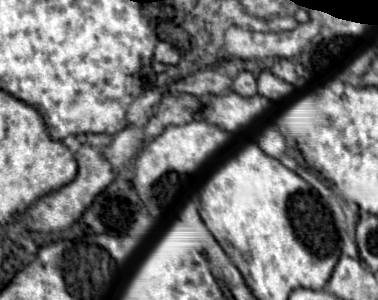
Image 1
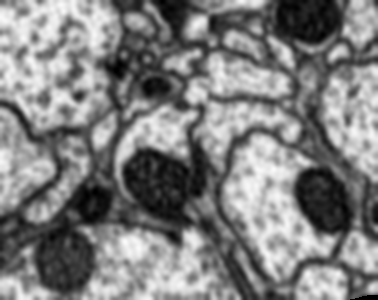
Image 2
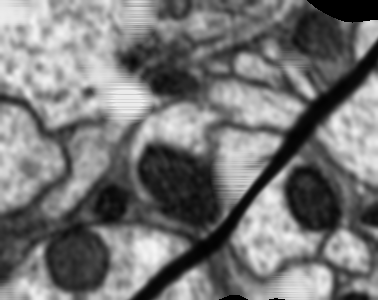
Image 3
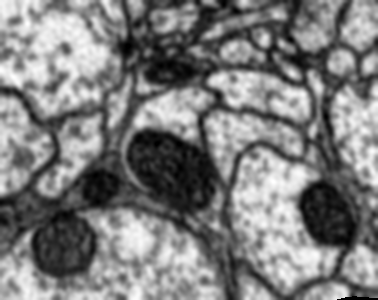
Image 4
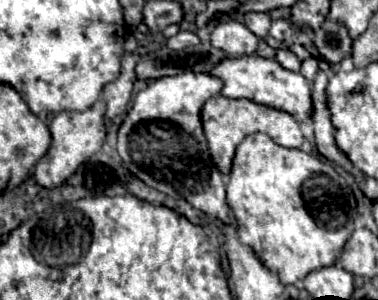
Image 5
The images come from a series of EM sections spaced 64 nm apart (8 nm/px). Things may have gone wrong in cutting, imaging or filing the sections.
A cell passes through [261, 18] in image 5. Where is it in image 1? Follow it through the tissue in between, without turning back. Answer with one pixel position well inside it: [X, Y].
[284, 70]

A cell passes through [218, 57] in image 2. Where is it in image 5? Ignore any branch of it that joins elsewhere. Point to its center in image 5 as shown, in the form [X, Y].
[265, 81]

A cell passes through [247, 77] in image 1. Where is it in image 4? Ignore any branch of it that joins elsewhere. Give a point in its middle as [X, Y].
[200, 51]

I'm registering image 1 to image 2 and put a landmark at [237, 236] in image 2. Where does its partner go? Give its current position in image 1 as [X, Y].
[229, 256]

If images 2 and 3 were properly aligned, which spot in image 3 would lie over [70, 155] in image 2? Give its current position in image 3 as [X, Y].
[80, 153]

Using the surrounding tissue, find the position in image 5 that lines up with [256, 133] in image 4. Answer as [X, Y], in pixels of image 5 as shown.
[251, 121]

